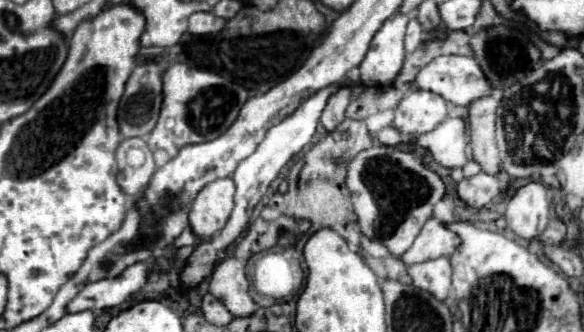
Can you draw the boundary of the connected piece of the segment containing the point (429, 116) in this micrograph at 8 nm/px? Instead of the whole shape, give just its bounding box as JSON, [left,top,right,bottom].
[392,90,446,134]

